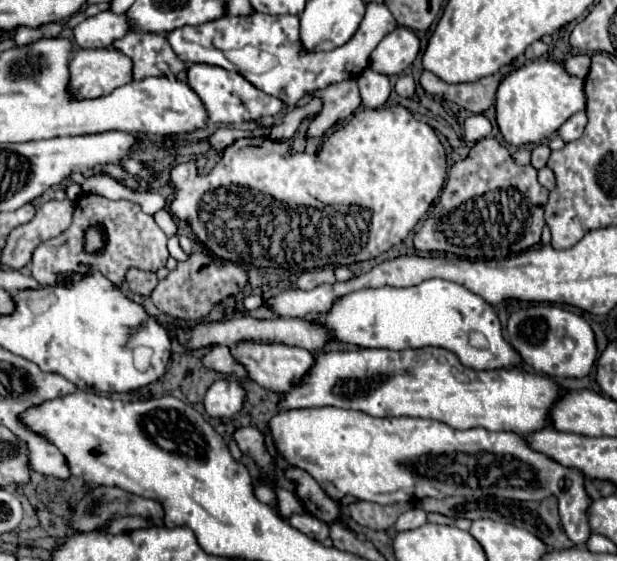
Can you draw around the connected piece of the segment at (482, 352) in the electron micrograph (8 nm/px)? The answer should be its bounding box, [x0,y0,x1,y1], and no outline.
[322,279,520,369]

